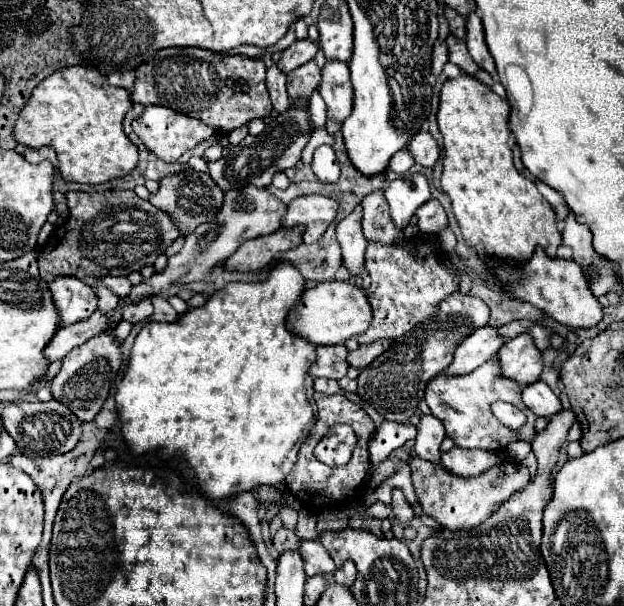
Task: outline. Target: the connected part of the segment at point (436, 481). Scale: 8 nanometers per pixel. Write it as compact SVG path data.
M416 455L410 467L412 467L412 483L414 483L414 489L416 489L416 495L424 513L430 515L438 525L452 531L472 529L480 525L512 493L524 489L530 481L528 467L516 461L504 461L504 469L500 465L494 465L476 477L456 477L454 473L448 473L448 469L444 469L440 463L432 465L430 461L424 461Z

